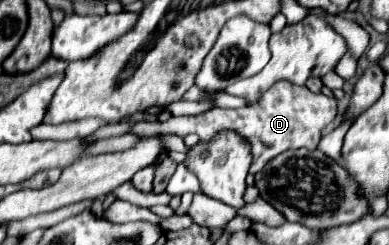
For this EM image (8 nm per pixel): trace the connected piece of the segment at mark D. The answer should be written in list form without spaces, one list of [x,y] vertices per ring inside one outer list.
[[[278,82],[270,90],[266,90],[256,104],[250,104],[246,108],[212,108],[200,116],[180,116],[170,118],[168,122],[138,122],[130,128],[130,134],[136,136],[154,136],[154,134],[198,134],[200,140],[212,140],[212,136],[218,136],[224,130],[236,130],[238,136],[250,142],[252,146],[252,166],[250,174],[260,172],[274,156],[286,150],[296,148],[308,148],[316,150],[322,130],[336,118],[336,98],[328,98],[324,94],[314,94],[306,86],[294,86],[290,82]]]

